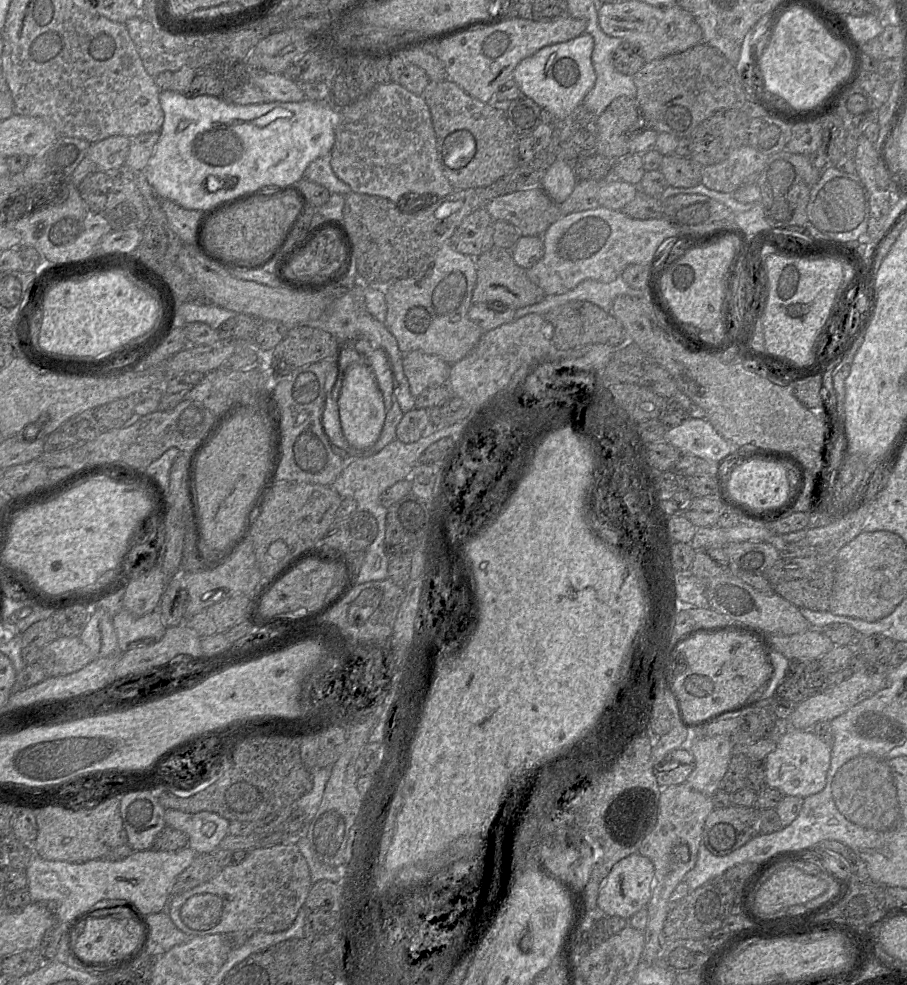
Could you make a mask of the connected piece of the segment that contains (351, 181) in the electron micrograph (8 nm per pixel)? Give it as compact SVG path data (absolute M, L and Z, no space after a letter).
M398 82L378 84L363 99L344 108L343 110L338 111L338 124L335 130L335 143L331 154L331 166L334 173L340 180L349 185L352 191L355 193L378 196L387 199L395 204L397 204L398 200L406 194L418 193L421 196L426 197L427 205L432 198L443 198L454 191L454 188L445 177L439 163L437 152L437 139L428 105L426 104L425 100L421 95L416 95L408 91Z

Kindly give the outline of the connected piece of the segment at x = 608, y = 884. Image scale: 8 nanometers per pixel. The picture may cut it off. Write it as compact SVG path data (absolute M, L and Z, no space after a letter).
M633 853L612 867L599 890L597 905L608 916L619 916L629 920L648 904L653 883L654 866L652 862L639 853Z

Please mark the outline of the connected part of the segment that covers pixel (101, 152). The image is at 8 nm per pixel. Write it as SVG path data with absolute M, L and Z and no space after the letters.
M111 136L92 143L87 157L95 164L96 171L112 171L125 165L129 147L130 138L125 136Z

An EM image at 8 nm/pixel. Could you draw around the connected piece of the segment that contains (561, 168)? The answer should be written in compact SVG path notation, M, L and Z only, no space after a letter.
M556 160L546 170L540 187L556 204L562 204L572 194L577 182L573 165L563 160Z

